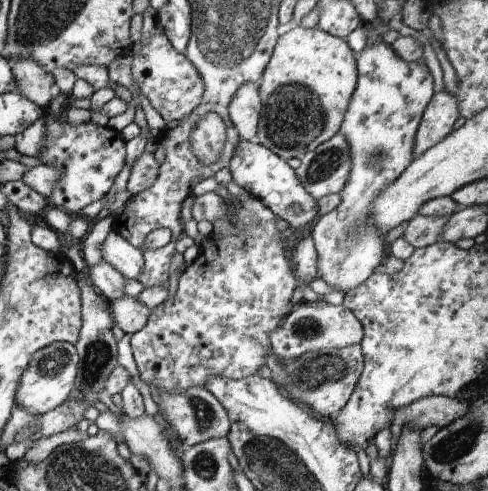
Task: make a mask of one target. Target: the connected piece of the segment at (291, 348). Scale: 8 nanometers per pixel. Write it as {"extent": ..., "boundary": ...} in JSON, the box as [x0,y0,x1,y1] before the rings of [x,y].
{"extent":[270,301,363,362],"boundary":[[[303,301],[285,316],[282,324],[274,332],[270,332],[270,344],[274,354],[283,362],[284,360],[296,360],[310,350],[360,345],[363,334],[362,324],[356,320],[354,313],[343,304],[334,305],[326,301],[314,303]]]}

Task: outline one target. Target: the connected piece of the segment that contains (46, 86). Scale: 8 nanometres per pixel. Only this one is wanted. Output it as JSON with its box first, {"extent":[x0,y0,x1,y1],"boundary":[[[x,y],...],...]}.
{"extent":[11,60,56,111],"boundary":[[[16,60],[12,63],[11,69],[14,84],[19,86],[19,93],[38,108],[47,111],[56,91],[52,73],[44,72],[32,60]]]}

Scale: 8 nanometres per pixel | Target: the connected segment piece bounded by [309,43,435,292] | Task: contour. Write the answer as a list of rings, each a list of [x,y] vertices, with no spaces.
[[[388,43],[365,47],[357,60],[357,71],[356,88],[352,93],[339,130],[340,134],[348,140],[352,168],[350,168],[346,186],[343,186],[340,192],[340,198],[342,198],[340,204],[332,209],[332,212],[318,217],[315,224],[309,228],[317,252],[316,276],[324,280],[326,284],[330,284],[335,291],[340,292],[350,292],[362,286],[390,254],[386,245],[386,234],[378,232],[374,218],[372,218],[374,200],[378,198],[380,192],[390,188],[390,184],[394,184],[394,180],[398,180],[402,172],[412,164],[416,131],[424,109],[435,92],[434,78],[427,65],[406,62],[403,58],[398,58]]]

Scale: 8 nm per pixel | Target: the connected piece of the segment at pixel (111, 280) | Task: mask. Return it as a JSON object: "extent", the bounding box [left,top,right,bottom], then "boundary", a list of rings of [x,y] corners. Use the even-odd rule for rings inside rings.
{"extent":[87,258,124,304],"boundary":[[[106,258],[100,260],[100,264],[87,266],[87,276],[90,282],[100,292],[110,304],[124,294],[124,276],[118,272]]]}

